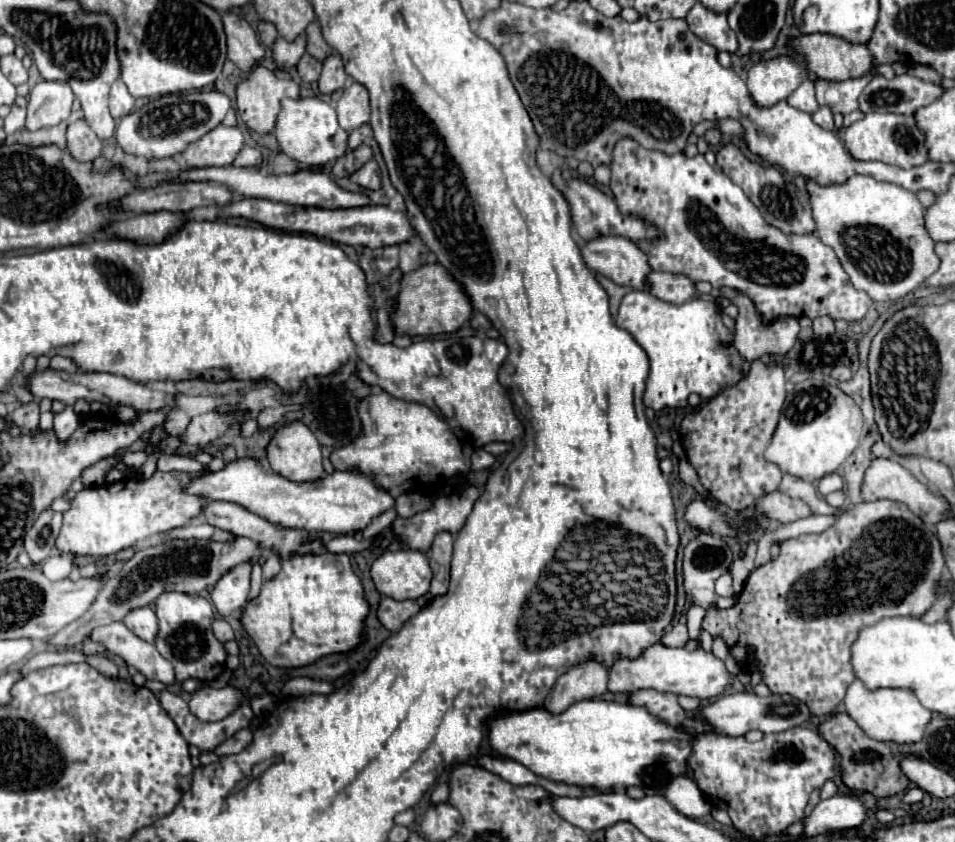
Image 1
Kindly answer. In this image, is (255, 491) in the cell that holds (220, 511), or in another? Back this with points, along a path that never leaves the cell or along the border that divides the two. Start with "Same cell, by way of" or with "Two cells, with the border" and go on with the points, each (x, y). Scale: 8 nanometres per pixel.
Two cells, with the border (203, 498), (239, 504), (239, 506), (243, 506), (249, 512), (254, 512), (257, 516), (262, 516), (265, 520), (271, 521), (271, 524), (277, 525)

